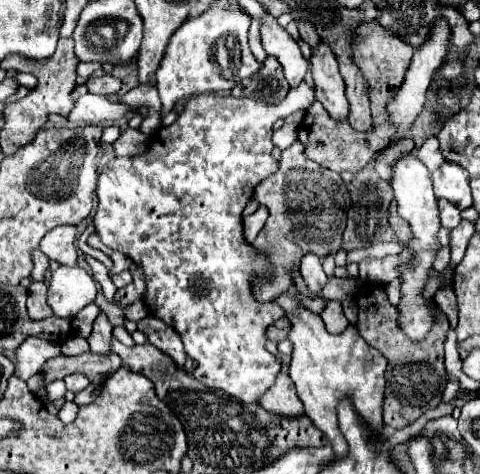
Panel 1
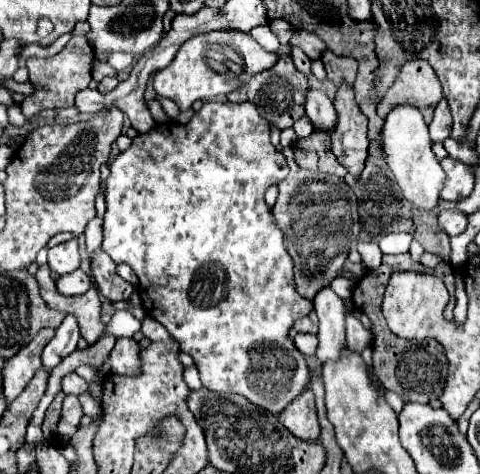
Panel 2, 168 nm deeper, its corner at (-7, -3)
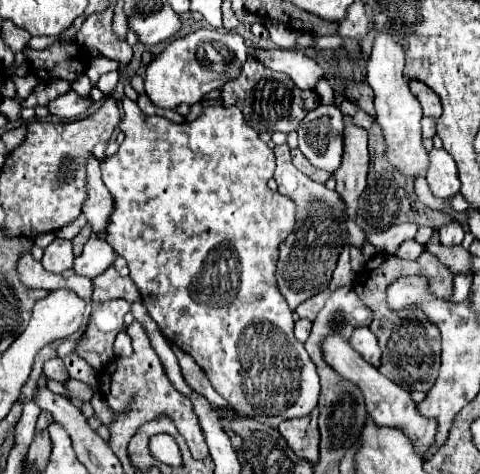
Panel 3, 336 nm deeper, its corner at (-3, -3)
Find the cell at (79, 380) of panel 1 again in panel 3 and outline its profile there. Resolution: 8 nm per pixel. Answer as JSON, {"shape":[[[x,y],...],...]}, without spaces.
{"shape":[[[59,357],[47,359],[47,361],[43,363],[43,375],[45,375],[47,379],[61,381],[61,383],[65,383],[65,381],[69,379],[69,373],[67,373],[67,369],[65,369],[65,365],[63,365],[63,359],[59,359]]]}

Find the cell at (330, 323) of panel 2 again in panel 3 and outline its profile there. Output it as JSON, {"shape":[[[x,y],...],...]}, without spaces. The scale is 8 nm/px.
{"shape":[[[329,335],[325,341],[323,341],[323,353],[325,353],[325,361],[335,369],[339,371],[341,377],[353,381],[355,385],[361,387],[363,395],[365,395],[365,405],[367,405],[367,411],[371,415],[371,419],[379,425],[389,425],[389,427],[399,427],[407,437],[413,439],[413,445],[415,445],[415,453],[419,457],[423,457],[423,453],[433,445],[433,439],[435,439],[435,421],[433,419],[425,419],[417,413],[415,409],[415,403],[411,401],[409,397],[409,391],[405,391],[403,387],[399,387],[397,383],[393,383],[391,379],[387,379],[385,375],[381,375],[373,365],[365,363],[355,351],[353,347],[349,345],[347,339],[343,339],[341,335]]]}

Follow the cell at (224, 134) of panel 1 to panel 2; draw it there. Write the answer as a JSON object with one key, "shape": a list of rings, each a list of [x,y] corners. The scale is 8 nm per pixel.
{"shape":[[[207,101],[203,107],[191,117],[187,125],[179,123],[163,123],[157,125],[153,131],[145,135],[137,135],[131,143],[131,147],[123,153],[119,153],[111,165],[109,165],[109,179],[107,179],[107,213],[103,219],[103,251],[115,261],[115,263],[127,263],[135,275],[139,277],[139,295],[143,301],[143,311],[147,317],[157,319],[181,345],[181,351],[191,355],[195,361],[195,367],[201,375],[203,387],[219,393],[237,393],[249,399],[251,403],[271,411],[273,415],[283,411],[287,403],[291,403],[307,385],[309,385],[309,369],[303,359],[303,355],[295,349],[293,341],[289,339],[289,329],[295,323],[295,319],[305,317],[313,311],[313,303],[303,299],[295,291],[295,279],[293,279],[293,259],[287,253],[283,245],[283,233],[277,229],[271,209],[265,205],[265,191],[271,185],[281,183],[287,177],[289,165],[281,151],[277,151],[271,145],[269,139],[271,125],[267,125],[267,119],[263,119],[253,103],[215,103]]]}

